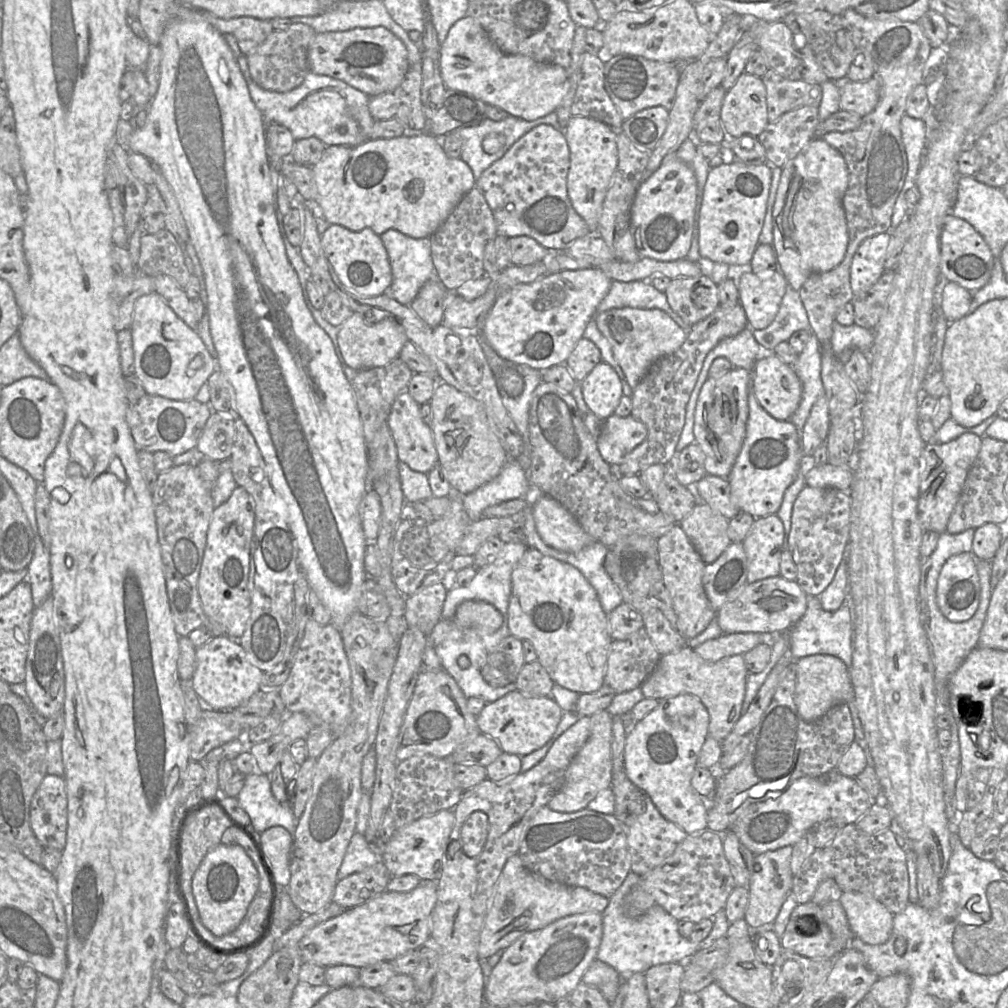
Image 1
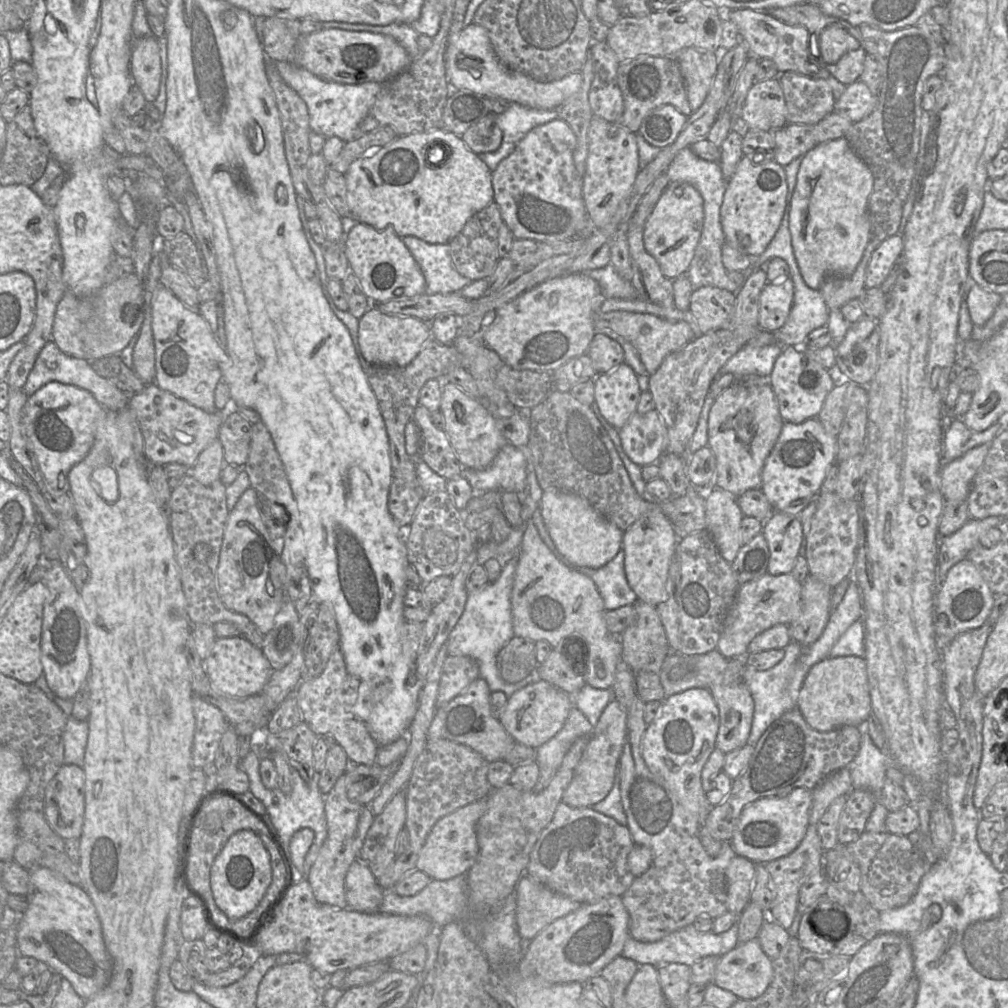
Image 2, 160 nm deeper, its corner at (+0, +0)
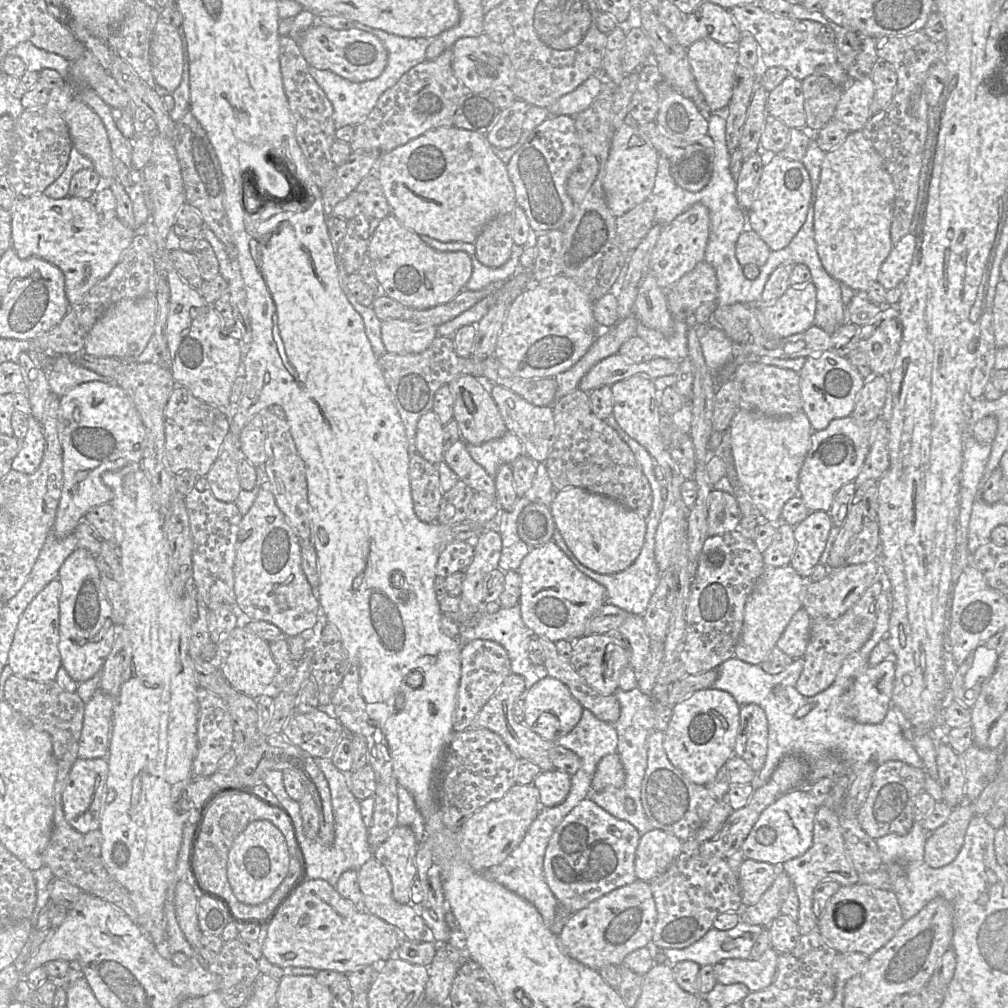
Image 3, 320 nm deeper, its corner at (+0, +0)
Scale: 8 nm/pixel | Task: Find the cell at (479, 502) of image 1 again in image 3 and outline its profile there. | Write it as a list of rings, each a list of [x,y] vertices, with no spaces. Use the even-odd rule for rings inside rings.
[[[508,430],[502,437],[479,445],[464,443],[472,459],[493,477],[501,465],[511,464],[519,456],[526,454],[519,438]]]

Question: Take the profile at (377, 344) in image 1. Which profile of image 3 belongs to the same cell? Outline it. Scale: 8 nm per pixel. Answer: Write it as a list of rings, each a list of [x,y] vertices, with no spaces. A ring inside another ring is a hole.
[[[399,319],[382,321],[381,339],[386,352],[407,355],[425,351],[437,336],[437,327]]]

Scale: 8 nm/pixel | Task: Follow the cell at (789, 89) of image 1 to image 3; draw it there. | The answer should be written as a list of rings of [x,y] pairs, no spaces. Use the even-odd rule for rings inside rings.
[[[812,74],[801,80],[802,91],[804,95],[804,109],[806,114],[805,128],[815,135],[819,130],[825,127],[832,119],[836,107],[841,99],[843,89],[847,86],[839,86],[830,78],[824,75]]]

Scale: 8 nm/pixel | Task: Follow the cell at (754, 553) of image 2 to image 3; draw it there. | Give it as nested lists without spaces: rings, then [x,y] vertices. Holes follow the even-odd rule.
[[[780,522],[775,525],[775,533],[769,547],[762,553],[766,568],[789,565],[796,547],[794,527]]]

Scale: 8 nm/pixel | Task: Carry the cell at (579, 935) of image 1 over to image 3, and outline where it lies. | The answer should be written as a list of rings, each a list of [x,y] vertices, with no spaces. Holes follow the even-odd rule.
[[[636,879],[571,914],[557,938],[566,955],[590,969],[599,970],[605,965],[619,966],[628,954],[646,947],[652,940],[656,921],[650,884]]]

